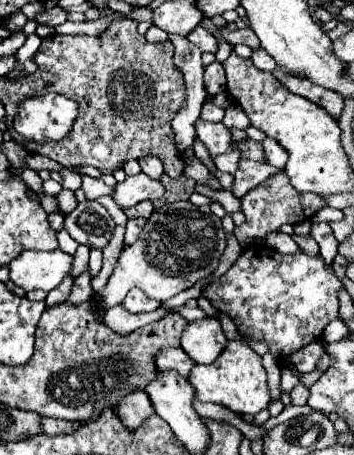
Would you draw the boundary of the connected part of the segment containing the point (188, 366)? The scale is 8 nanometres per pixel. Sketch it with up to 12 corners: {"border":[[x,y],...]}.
{"border":[[167,348],[157,356],[161,372],[175,370],[189,378],[195,362],[183,348]]}

